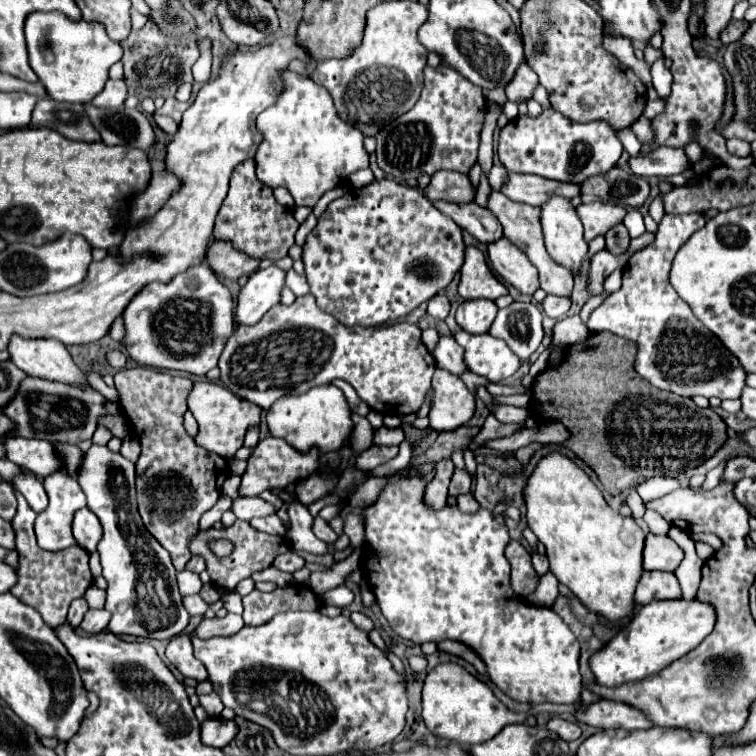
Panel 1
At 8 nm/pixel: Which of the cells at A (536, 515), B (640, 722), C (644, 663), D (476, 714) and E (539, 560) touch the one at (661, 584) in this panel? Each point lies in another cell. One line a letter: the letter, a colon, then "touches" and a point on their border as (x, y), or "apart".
A: touches (638, 581)
B: apart
C: touches (662, 599)
D: apart
E: apart

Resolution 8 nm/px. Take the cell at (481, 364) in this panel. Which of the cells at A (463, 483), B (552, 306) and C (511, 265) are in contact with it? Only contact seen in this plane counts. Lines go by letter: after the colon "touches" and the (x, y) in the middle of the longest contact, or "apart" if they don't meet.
A: apart
B: apart
C: apart

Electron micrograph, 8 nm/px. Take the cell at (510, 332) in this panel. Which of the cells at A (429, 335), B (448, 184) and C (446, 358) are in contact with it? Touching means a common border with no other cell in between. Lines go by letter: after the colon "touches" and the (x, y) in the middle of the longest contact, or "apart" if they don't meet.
A: apart
B: apart
C: apart

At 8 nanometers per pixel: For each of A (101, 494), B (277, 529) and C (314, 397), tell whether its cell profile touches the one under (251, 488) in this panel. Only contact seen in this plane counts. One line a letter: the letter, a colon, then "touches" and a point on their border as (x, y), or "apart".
A: apart
B: apart
C: touches (296, 447)

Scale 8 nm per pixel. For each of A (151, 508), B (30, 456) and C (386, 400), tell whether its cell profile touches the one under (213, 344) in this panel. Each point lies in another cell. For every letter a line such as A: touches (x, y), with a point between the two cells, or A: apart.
A: touches (166, 370)
B: apart
C: touches (224, 346)

